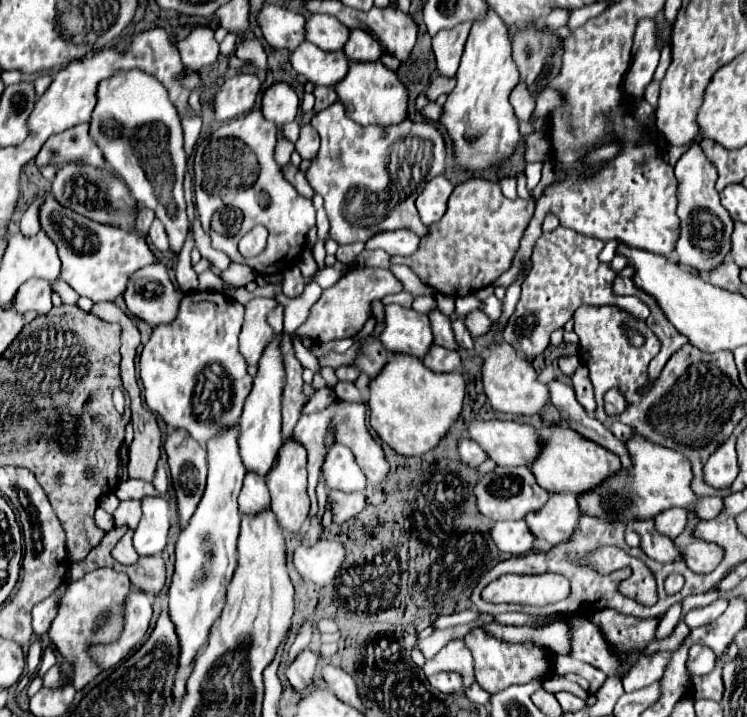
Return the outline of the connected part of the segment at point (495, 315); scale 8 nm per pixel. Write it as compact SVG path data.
M489 297L485 301L485 307L483 307L483 313L490 317L491 321L497 321L503 313L503 303L497 299L497 297Z

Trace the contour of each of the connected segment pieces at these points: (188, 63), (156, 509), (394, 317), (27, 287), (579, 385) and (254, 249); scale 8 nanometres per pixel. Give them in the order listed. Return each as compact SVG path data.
M199 27L191 31L187 39L179 43L181 59L187 69L199 71L207 65L213 65L219 57L219 43L213 37L213 31L207 27Z
M147 495L141 499L141 511L143 517L135 529L133 545L139 555L161 555L169 531L167 499L163 495Z
M385 305L383 331L379 333L379 341L387 351L401 351L421 359L425 349L429 349L433 343L429 319L427 315L407 307Z
M45 279L27 281L19 289L17 299L13 299L13 309L19 313L25 313L29 309L37 313L47 313L51 309L51 293L51 285Z
M581 365L573 375L573 389L577 393L577 401L587 409L589 415L595 413L595 399L593 399L593 385L589 381L589 371Z
M257 225L257 227L253 227L253 229L239 241L239 253L241 253L243 257L257 255L257 253L263 251L265 241L267 241L267 231L265 231L265 227Z

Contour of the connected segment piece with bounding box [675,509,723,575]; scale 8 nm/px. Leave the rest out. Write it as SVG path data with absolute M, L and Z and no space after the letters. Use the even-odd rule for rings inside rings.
M687 509L687 527L675 539L675 545L677 545L679 553L683 555L687 567L693 573L705 575L717 567L717 563L723 558L723 549L717 547L715 543L709 543L695 537L693 529L697 527L697 523L699 523L697 515L691 509Z

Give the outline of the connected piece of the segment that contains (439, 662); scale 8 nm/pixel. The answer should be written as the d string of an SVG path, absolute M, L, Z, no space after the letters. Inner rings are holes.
M463 639L449 641L434 658L425 662L422 670L427 678L440 671L457 671L463 675L463 687L475 683L473 657L471 651L465 647Z

